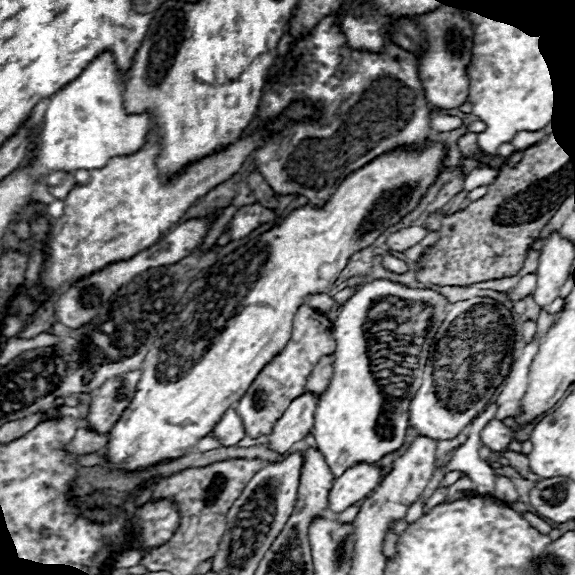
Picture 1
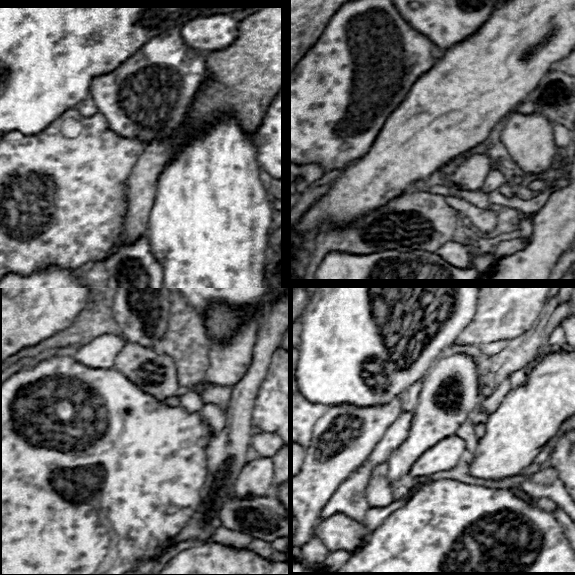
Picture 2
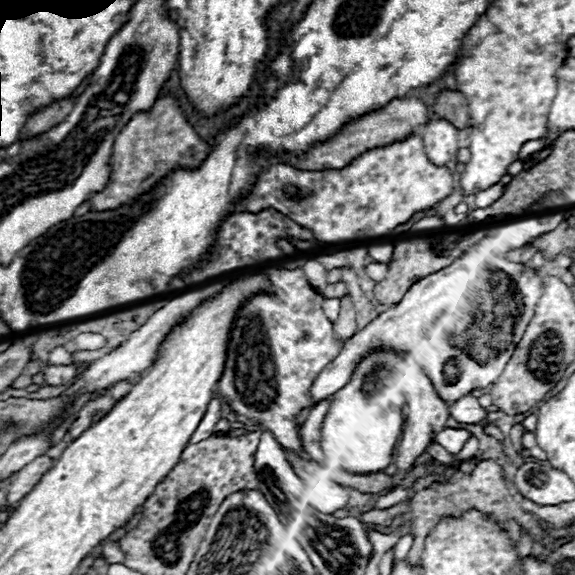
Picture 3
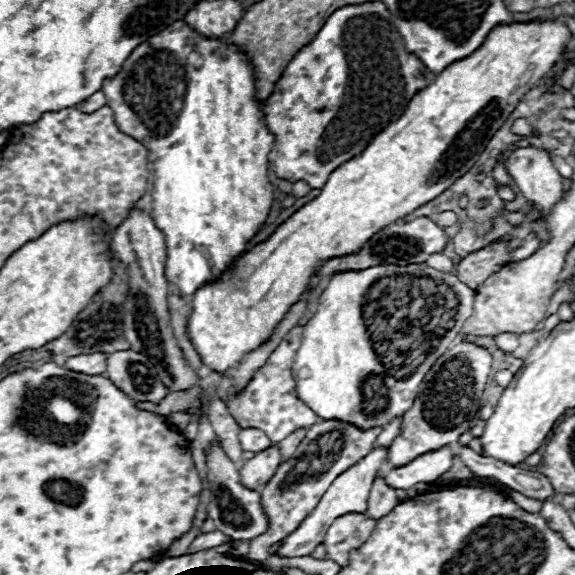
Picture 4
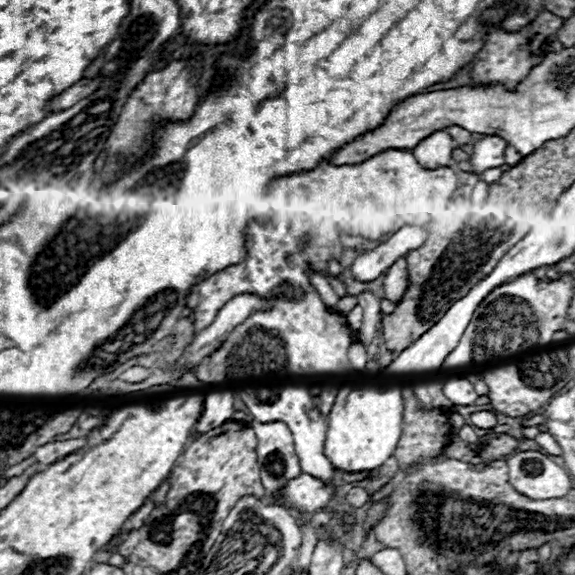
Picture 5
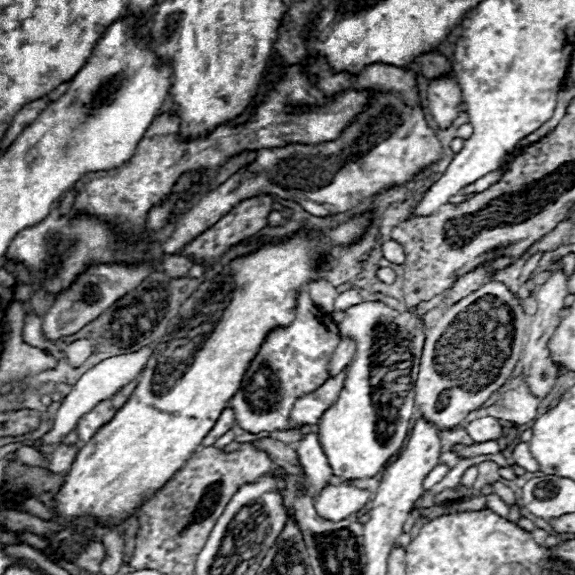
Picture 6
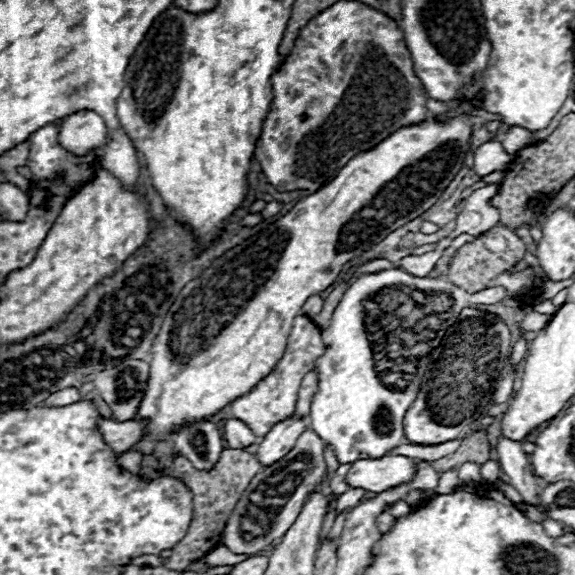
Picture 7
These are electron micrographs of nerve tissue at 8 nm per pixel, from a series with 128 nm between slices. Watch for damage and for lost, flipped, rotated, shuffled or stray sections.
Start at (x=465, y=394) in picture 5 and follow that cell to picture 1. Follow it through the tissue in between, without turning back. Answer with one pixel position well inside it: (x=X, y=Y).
(x=496, y=436)

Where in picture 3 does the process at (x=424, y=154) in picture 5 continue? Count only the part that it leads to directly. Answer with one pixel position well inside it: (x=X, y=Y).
(x=441, y=137)

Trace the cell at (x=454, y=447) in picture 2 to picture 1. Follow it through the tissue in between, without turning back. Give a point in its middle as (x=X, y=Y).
(x=356, y=484)

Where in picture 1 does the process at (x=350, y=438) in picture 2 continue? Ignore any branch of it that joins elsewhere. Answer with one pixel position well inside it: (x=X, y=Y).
(x=257, y=518)

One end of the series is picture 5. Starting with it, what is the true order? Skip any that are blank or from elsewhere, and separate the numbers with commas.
5, 3, 6, 1, 7, 4, 2

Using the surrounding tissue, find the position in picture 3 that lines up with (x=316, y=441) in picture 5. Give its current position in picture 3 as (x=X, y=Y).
(x=308, y=460)

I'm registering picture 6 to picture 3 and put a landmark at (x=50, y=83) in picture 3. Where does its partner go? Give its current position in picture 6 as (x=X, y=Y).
(x=51, y=69)

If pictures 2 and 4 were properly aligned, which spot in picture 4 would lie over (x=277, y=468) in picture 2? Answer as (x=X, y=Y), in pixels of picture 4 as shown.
(x=275, y=469)

